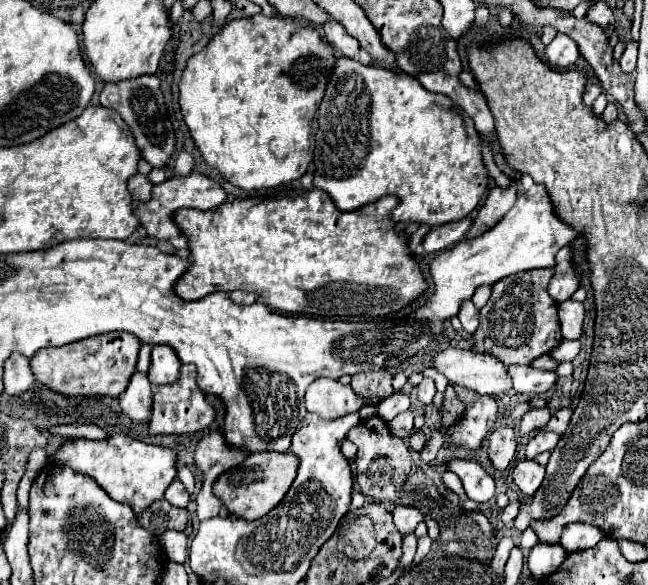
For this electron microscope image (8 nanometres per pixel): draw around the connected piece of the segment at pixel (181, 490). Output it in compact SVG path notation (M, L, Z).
M174 480L168 490L166 490L166 496L164 496L172 506L178 506L178 508L186 508L188 500L190 500L190 494L186 492L184 484L180 480Z

